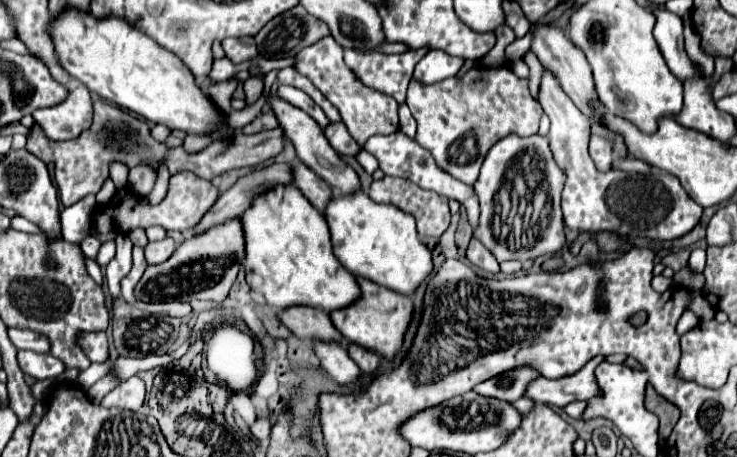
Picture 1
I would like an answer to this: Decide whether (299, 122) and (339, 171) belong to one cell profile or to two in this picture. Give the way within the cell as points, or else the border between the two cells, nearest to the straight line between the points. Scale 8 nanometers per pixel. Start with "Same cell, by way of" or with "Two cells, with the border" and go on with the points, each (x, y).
Same cell, by way of (321, 144)

